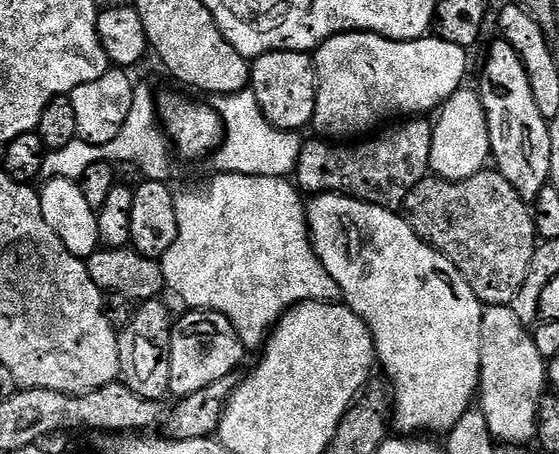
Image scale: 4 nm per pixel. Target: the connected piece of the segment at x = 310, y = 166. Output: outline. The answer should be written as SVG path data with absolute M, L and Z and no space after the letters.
M408 118L395 126L385 127L376 134L381 136L373 135L368 138L373 140L365 139L360 142L365 144L357 148L333 146L324 138L305 139L294 171L295 183L308 194L339 192L341 196L353 196L374 206L403 209L406 194L429 175L432 125L433 121L428 118Z

